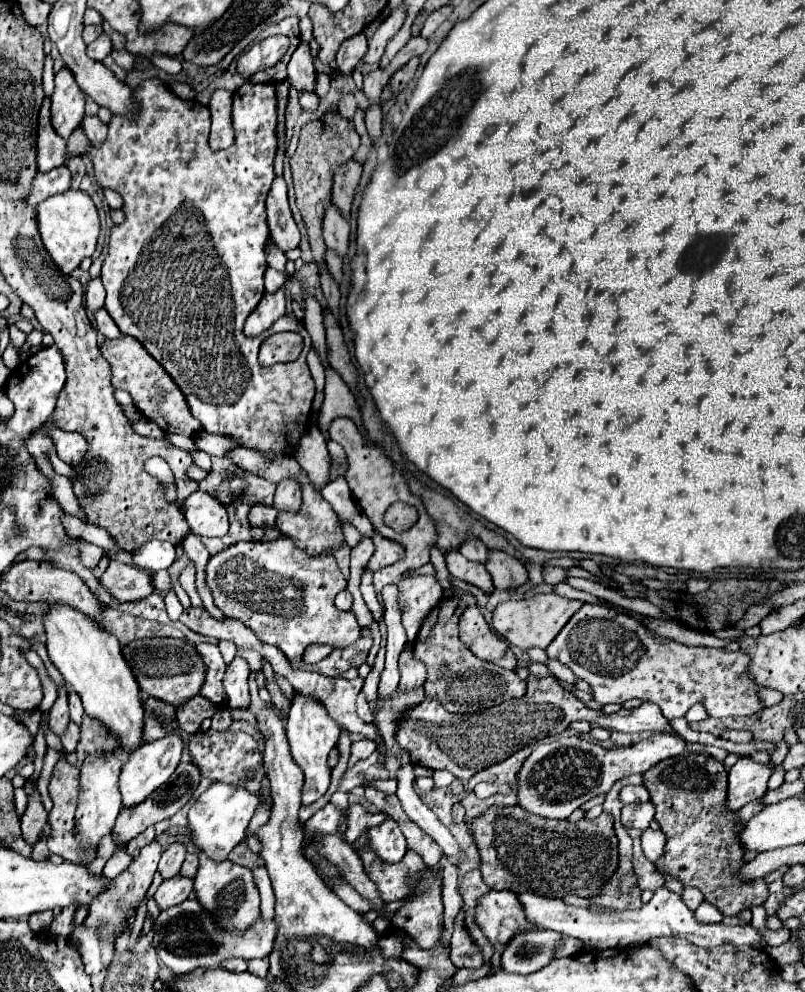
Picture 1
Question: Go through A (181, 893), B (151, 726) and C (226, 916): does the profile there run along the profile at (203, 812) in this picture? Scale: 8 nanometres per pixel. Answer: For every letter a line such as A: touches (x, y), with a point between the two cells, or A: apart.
A: apart
B: apart
C: touches (212, 858)

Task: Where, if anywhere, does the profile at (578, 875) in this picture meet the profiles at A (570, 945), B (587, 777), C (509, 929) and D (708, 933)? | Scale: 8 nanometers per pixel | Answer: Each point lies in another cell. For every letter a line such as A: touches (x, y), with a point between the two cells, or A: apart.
A: apart
B: touches (540, 814)
C: touches (504, 889)
D: touches (539, 894)

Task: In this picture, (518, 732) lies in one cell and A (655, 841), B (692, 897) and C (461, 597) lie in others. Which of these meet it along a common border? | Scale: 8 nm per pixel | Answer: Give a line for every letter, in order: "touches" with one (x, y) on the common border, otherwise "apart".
A: apart
B: apart
C: touches (481, 710)

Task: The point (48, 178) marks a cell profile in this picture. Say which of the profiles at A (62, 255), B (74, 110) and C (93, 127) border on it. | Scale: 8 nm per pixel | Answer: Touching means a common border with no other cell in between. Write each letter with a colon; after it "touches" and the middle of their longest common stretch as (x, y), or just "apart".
A: touches (52, 196)
B: apart
C: apart

